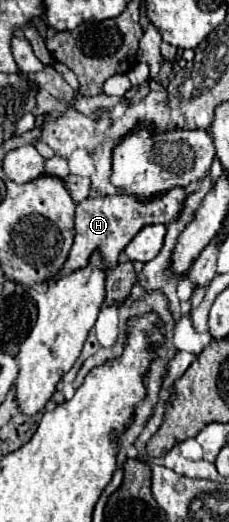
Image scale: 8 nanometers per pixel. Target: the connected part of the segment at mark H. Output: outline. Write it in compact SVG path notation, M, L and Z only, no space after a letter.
M169 190L169 194L161 194L161 198L153 198L153 202L137 202L137 198L129 194L117 194L107 198L87 198L81 204L77 204L75 212L75 244L69 252L69 258L59 272L59 276L73 272L77 268L83 268L89 262L89 256L99 250L107 262L107 266L115 264L119 254L125 250L125 246L133 240L133 236L147 224L169 224L179 218L183 210L183 202L189 196L187 190Z

